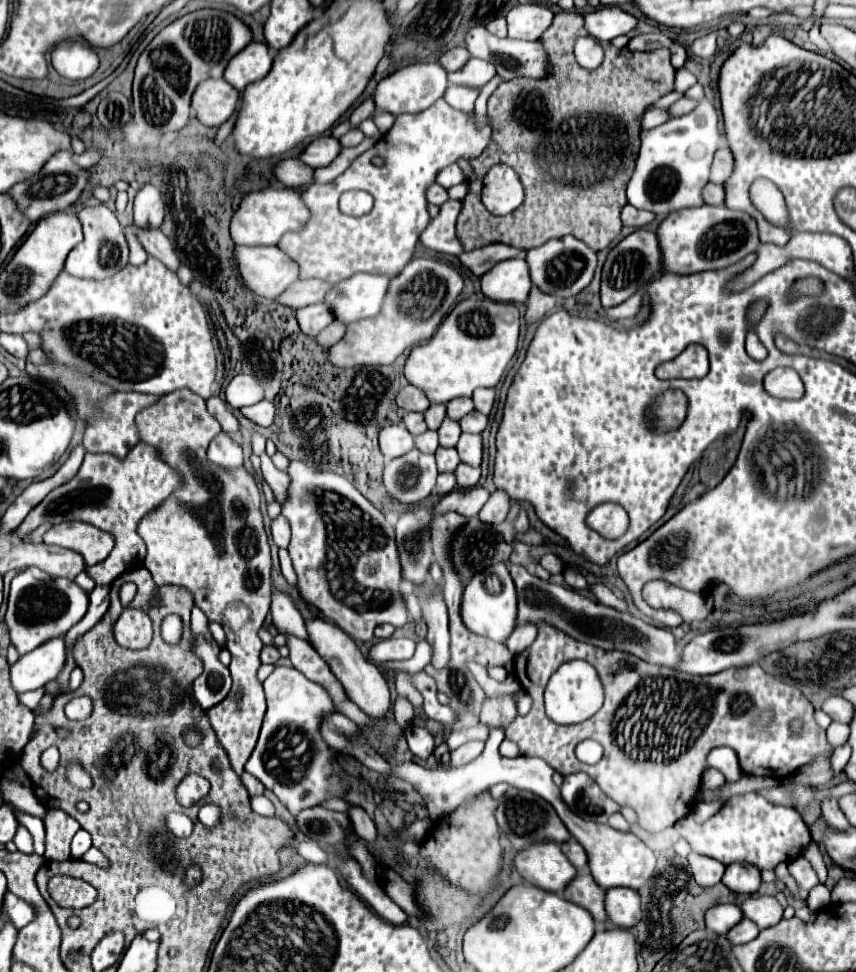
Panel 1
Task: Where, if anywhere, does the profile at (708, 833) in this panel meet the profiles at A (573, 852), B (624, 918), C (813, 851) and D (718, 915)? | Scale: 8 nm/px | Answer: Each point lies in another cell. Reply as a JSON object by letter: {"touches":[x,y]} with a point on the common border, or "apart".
{"A":"apart","B":"apart","C":{"touches":[804,847]},"D":"apart"}

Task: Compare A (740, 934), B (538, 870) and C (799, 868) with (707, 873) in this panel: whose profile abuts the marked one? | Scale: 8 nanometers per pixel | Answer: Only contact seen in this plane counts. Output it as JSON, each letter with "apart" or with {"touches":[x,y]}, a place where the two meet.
{"A":"apart","B":"apart","C":"apart"}

